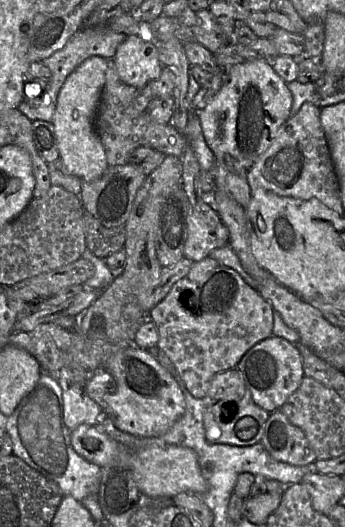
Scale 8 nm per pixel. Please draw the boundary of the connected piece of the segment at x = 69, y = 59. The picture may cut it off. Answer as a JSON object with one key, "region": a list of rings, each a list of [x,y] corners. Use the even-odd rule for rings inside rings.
{"region":[[[106,26],[81,27],[68,40],[62,49],[41,61],[51,71],[51,79],[45,88],[42,89],[41,103],[36,107],[32,107],[23,100],[17,109],[31,121],[42,120],[51,122],[56,109],[59,92],[69,74],[73,72],[82,62],[92,56],[99,56],[108,60],[113,60],[118,46],[125,38],[125,34],[113,31]]]}

